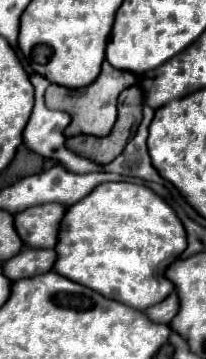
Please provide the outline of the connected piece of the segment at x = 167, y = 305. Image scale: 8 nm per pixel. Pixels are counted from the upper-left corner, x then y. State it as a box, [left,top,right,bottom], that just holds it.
[145,293,179,325]

